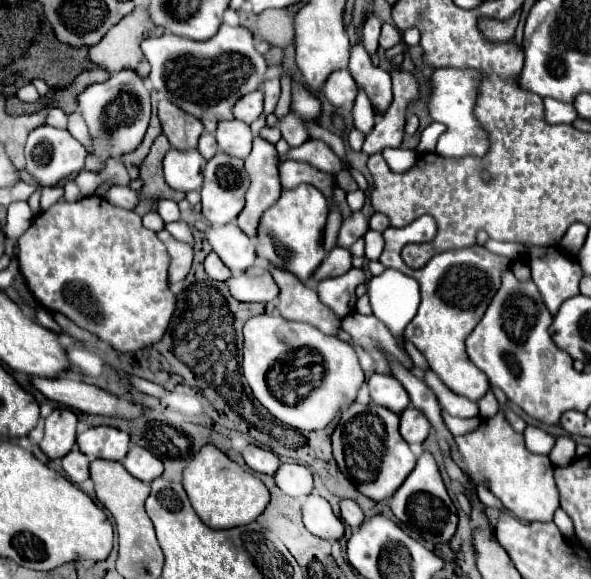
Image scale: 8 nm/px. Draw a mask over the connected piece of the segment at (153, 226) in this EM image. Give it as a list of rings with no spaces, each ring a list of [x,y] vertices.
[[[149,211],[149,213],[145,213],[143,215],[143,225],[147,227],[147,229],[151,229],[151,231],[161,231],[163,229],[163,219],[159,217],[159,213],[155,213],[155,211]]]

